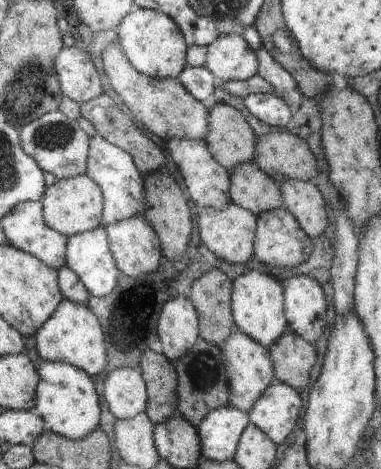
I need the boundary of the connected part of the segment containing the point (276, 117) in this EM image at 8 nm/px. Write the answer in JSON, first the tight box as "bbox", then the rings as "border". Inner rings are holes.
{"bbox":[244,93,293,127],"border":[[[253,93],[244,98],[244,105],[252,116],[277,127],[285,126],[293,116],[292,108],[286,101],[276,95],[267,93]]]}

